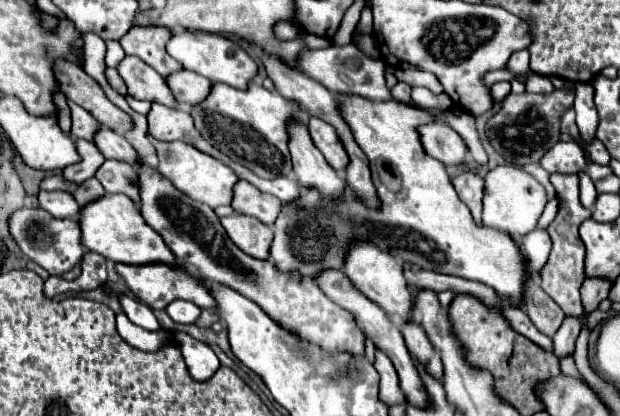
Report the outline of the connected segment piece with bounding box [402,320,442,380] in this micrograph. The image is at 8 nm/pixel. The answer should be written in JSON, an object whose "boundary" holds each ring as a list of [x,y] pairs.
{"boundary":[[[406,322],[402,326],[402,336],[406,340],[406,346],[412,354],[412,358],[416,358],[418,362],[422,362],[426,374],[430,374],[432,378],[442,378],[442,360],[436,354],[432,342],[428,340],[426,332],[422,330],[422,326],[418,322]]]}

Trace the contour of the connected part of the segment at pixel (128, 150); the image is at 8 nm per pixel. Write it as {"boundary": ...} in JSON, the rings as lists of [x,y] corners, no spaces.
{"boundary":[[[104,126],[94,132],[94,144],[104,154],[104,158],[126,160],[132,166],[138,166],[138,162],[140,162],[136,150],[130,146],[130,142],[122,134],[114,134],[114,130],[106,130]]]}

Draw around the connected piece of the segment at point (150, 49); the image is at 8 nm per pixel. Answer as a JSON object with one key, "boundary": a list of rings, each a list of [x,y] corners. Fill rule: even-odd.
{"boundary":[[[136,26],[130,28],[130,34],[126,34],[126,38],[120,38],[120,44],[126,54],[142,58],[156,72],[160,72],[160,76],[166,78],[168,74],[182,70],[182,66],[166,52],[170,34],[172,32],[164,26]]]}

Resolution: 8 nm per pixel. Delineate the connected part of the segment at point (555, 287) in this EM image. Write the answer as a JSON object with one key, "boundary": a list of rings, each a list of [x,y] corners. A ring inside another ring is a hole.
{"boundary":[[[552,174],[550,180],[556,188],[556,196],[560,200],[560,210],[558,210],[558,216],[554,218],[554,222],[548,226],[548,232],[552,238],[552,252],[540,272],[540,280],[542,280],[540,286],[564,310],[564,314],[582,318],[584,308],[580,302],[580,284],[584,282],[584,246],[578,236],[578,226],[582,224],[584,218],[590,218],[590,212],[586,212],[586,208],[580,204],[576,174]]]}

